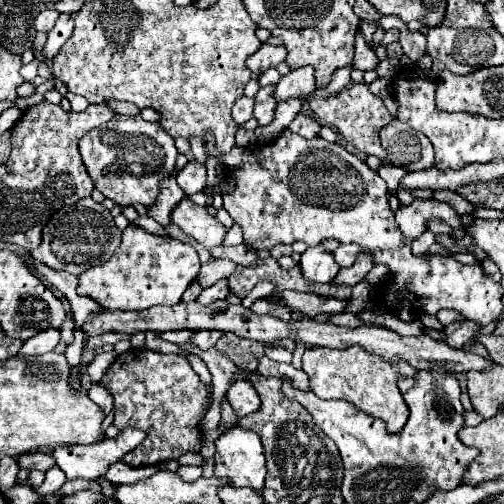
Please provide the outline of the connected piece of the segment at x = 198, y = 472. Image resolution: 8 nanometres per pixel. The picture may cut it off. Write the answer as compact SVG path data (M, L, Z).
M181 466L177 474L185 481L192 482L202 476L202 468L197 466Z

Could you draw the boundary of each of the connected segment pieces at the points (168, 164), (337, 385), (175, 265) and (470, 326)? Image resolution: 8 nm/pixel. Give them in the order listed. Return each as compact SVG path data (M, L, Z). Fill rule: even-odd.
M117 114L101 128L87 132L85 138L79 140L79 152L95 188L121 206L139 204L143 208L149 208L159 196L159 184L165 178L177 174L175 162L179 152L173 138L161 128L159 122L145 122L139 114Z
M351 346L347 350L331 350L331 348L307 348L303 354L303 370L309 376L309 388L319 398L341 398L351 402L355 408L363 410L373 418L381 418L387 424L387 432L397 434L409 420L409 408L399 392L397 380L411 378L417 374L405 362L387 362L379 356L367 354L359 346Z
M129 224L123 230L117 252L107 262L93 266L79 276L79 294L91 296L107 310L145 310L157 304L173 306L195 280L199 266L199 256L193 246L175 238L149 234L147 230Z
M467 319L447 324L443 328L443 334L445 334L443 342L449 344L451 348L463 348L465 342L475 334L475 330L479 330L479 324L475 324L475 322Z

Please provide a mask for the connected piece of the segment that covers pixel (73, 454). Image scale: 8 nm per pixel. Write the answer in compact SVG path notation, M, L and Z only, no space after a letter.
M135 428L119 432L117 438L103 438L91 446L59 446L53 450L57 466L65 472L67 480L85 478L93 480L107 472L107 468L131 452L147 434Z

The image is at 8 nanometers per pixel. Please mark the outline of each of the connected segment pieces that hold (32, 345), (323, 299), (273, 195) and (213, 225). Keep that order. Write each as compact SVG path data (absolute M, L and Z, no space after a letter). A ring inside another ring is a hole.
M49 328L47 332L37 334L37 336L33 336L31 340L27 340L27 342L23 344L23 348L19 350L19 356L21 356L21 358L27 358L27 356L39 356L39 354L51 352L57 344L59 344L59 330Z
M287 290L283 292L281 302L297 314L303 314L307 318L315 318L321 312L327 314L339 314L345 310L347 302L339 300L339 298L329 298L329 296L317 296L317 294L309 294L309 292L293 292Z
M285 130L273 144L263 148L235 146L223 156L219 156L219 152L213 148L213 138L207 136L205 150L207 156L217 156L221 162L225 162L225 168L235 178L235 188L223 194L223 208L243 228L243 244L253 250L271 250L277 244L293 244L295 240L301 240L307 246L317 246L325 238L335 238L337 242L345 244L355 242L365 250L399 248L405 242L389 208L385 180L337 142L327 142L319 136L307 140Z
M183 198L175 206L175 210L171 214L171 220L185 234L195 238L199 244L203 244L209 250L217 248L217 246L223 246L223 242L225 242L227 228L215 216L209 216L203 206L197 206L189 198Z

